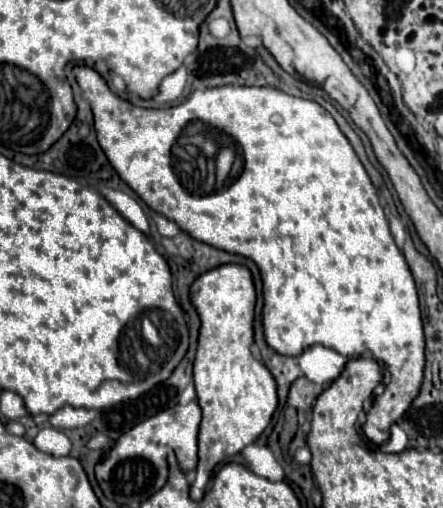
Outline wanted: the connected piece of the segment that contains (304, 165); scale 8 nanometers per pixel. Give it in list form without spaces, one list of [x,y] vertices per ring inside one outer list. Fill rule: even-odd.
[[[76,67],[74,75],[76,75],[76,81],[78,81],[80,89],[86,93],[86,97],[92,105],[94,129],[96,129],[96,135],[98,135],[98,143],[104,149],[104,153],[106,153],[108,161],[112,163],[112,167],[116,169],[116,173],[122,177],[122,181],[128,183],[130,189],[134,193],[138,193],[138,197],[150,209],[154,209],[160,215],[174,221],[182,231],[186,231],[196,241],[208,243],[208,245],[212,245],[216,249],[224,249],[228,253],[244,255],[244,257],[252,259],[254,263],[258,263],[260,273],[262,273],[262,281],[264,281],[264,309],[262,309],[264,337],[266,337],[266,343],[270,343],[270,347],[274,347],[274,351],[278,351],[280,355],[298,357],[310,345],[324,345],[324,347],[330,347],[330,349],[338,351],[340,355],[346,355],[346,357],[360,357],[362,353],[372,353],[374,359],[378,359],[378,361],[382,361],[390,367],[392,381],[388,383],[386,391],[374,401],[374,405],[372,405],[372,409],[366,417],[366,423],[362,427],[366,437],[372,443],[376,443],[376,445],[386,443],[390,439],[392,423],[396,423],[408,411],[408,407],[412,405],[412,401],[416,399],[416,395],[420,393],[420,387],[422,387],[424,363],[426,363],[426,359],[424,359],[424,349],[426,349],[424,323],[422,323],[422,313],[420,313],[420,303],[418,303],[418,289],[416,289],[414,277],[410,275],[410,267],[408,267],[402,251],[396,247],[394,237],[390,235],[390,227],[388,227],[384,209],[380,205],[376,187],[372,185],[364,165],[360,163],[358,155],[354,153],[354,149],[352,149],[350,141],[346,139],[346,135],[340,131],[334,117],[322,105],[318,105],[316,101],[308,101],[308,99],[302,99],[302,97],[292,97],[292,95],[282,93],[280,89],[274,89],[274,87],[214,87],[214,89],[194,91],[182,105],[176,105],[176,107],[142,109],[142,107],[136,107],[136,105],[120,99],[118,95],[114,95],[110,91],[110,87],[106,85],[104,77],[98,75],[94,69]],[[220,135],[230,135],[230,139],[234,139],[234,145],[222,141]],[[234,147],[236,147],[236,165],[230,169],[226,179],[216,181],[214,161],[218,159],[218,153],[224,151],[224,149],[230,149],[234,153]]]

